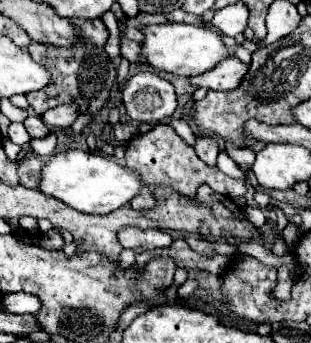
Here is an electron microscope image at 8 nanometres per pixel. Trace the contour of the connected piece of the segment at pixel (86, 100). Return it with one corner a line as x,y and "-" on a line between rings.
72,19
72,23
76,23
82,29
82,41
78,45
74,45
72,49
60,49
60,47
52,47
52,45
42,45
42,43
34,43
28,47
28,53
52,71
52,83
46,89
26,95
30,107
38,115
42,115
44,111
58,107
58,105
76,103
80,113
88,113
88,115
96,117
110,97
110,89
116,79
116,67
104,51
104,45
108,39
106,25
102,23
102,19
92,19
92,21

